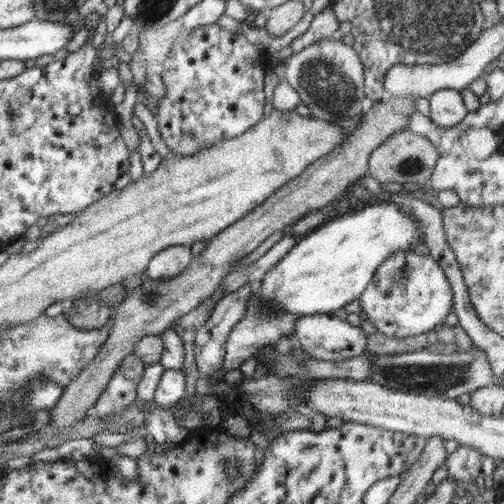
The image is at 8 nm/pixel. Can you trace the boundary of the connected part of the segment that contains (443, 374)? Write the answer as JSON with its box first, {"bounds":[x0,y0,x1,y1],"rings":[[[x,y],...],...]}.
{"bounds":[368,345,494,399],"rings":[[[472,345],[466,352],[433,353],[419,350],[397,355],[373,354],[368,380],[401,393],[456,399],[466,392],[494,384],[485,352]]]}

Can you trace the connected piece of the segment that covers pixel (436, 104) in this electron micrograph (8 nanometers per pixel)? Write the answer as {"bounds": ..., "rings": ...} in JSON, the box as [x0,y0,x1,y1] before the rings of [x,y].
{"bounds":[428,90,469,128],"rings":[[[438,90],[428,99],[430,101],[431,122],[440,128],[458,126],[469,112],[464,105],[460,92],[456,90]]]}

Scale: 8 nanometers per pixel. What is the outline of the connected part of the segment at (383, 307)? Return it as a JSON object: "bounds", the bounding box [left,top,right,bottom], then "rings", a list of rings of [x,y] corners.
{"bounds":[358,250,453,338],"rings":[[[395,250],[390,258],[386,258],[376,269],[358,301],[378,333],[398,338],[430,332],[436,326],[445,324],[446,316],[453,311],[453,292],[442,267],[430,255],[423,256],[412,250]]]}

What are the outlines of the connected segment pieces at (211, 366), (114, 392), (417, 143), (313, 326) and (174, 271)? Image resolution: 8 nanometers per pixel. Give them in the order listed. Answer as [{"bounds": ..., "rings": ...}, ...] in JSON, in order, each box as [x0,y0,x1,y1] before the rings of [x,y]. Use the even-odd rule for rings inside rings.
[{"bounds":[194,282,258,377],"rings":[[[249,282],[238,290],[226,293],[216,303],[210,318],[195,332],[194,354],[202,377],[222,368],[225,344],[232,328],[243,318],[250,292],[258,287]]]},{"bounds":[95,353,145,418],"rings":[[[134,353],[124,357],[118,370],[112,375],[102,394],[97,398],[95,409],[99,417],[106,418],[126,408],[137,398],[137,388],[145,364]]]},{"bounds":[367,129,439,186],"rings":[[[407,129],[398,131],[371,152],[367,176],[375,178],[380,184],[414,183],[424,186],[428,184],[439,157],[436,147],[425,136]]]},{"bounds":[293,314,367,361],"rings":[[[333,314],[301,316],[294,325],[293,334],[293,338],[300,341],[302,348],[310,357],[320,360],[341,361],[367,352],[367,334],[360,327],[352,326]]]},{"bounds":[145,246,193,280],"rings":[[[170,246],[149,260],[145,273],[154,280],[166,280],[178,276],[193,259],[191,247]]]}]

